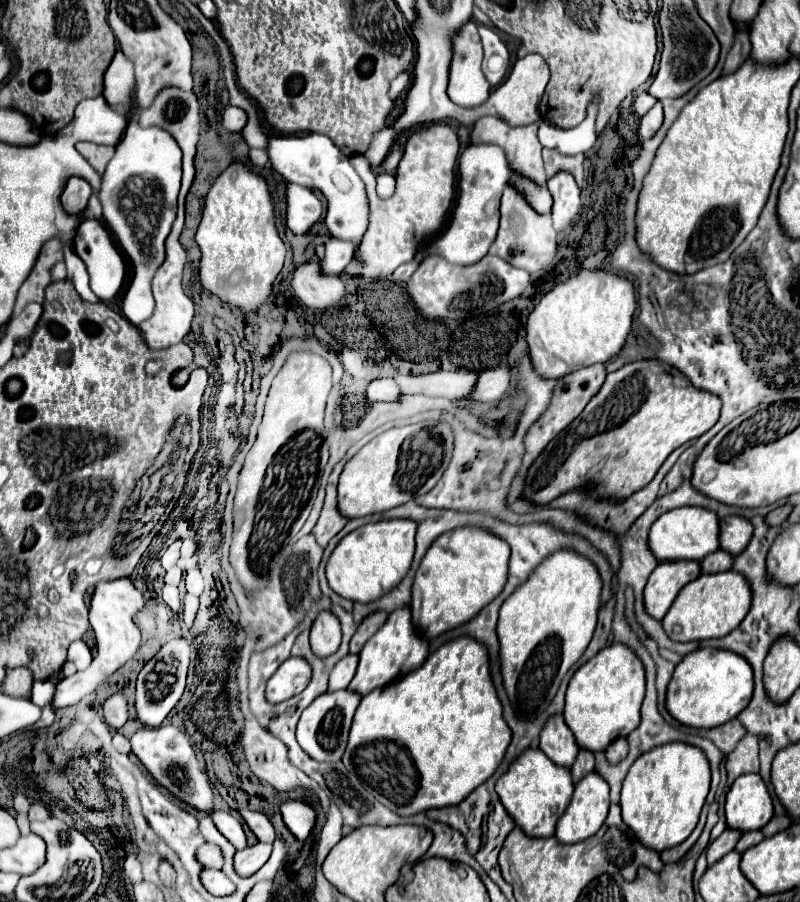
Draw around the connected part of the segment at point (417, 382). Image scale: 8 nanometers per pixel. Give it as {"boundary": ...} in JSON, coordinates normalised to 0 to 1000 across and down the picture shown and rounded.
{"boundary":[[[548,411],[535,416],[500,416],[495,422],[503,427],[503,436],[510,438],[540,438],[540,440],[560,440],[560,442],[580,442],[593,425],[595,414],[590,411]]]}

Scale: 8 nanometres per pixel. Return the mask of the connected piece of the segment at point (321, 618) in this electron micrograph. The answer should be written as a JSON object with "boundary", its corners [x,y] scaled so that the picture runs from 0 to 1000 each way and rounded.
{"boundary":[[[403,677],[388,697],[388,717],[395,728],[420,724],[425,715],[425,691],[413,677]]]}

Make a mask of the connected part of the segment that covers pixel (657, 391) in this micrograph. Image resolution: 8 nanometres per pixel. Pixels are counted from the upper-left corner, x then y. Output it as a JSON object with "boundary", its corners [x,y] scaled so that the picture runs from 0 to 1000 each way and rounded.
{"boundary":[[[795,400],[760,414],[745,440],[738,442],[730,456],[698,484],[693,484],[663,516],[653,553],[668,560],[683,560],[693,551],[723,540],[735,540],[745,553],[783,553],[815,533],[830,509],[845,496],[883,480],[898,467],[900,449],[903,445],[895,438],[870,431],[850,411],[825,400]]]}

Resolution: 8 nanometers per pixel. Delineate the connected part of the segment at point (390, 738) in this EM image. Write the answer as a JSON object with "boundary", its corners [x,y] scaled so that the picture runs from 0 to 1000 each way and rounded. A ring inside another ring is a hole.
{"boundary":[[[573,706],[535,726],[525,742],[495,753],[480,764],[468,764],[450,777],[428,844],[435,855],[443,855],[450,861],[468,886],[495,904],[510,906],[580,888],[595,870],[603,870],[618,859],[638,819],[640,813],[628,795],[628,782],[613,753],[605,715],[588,706]]]}

